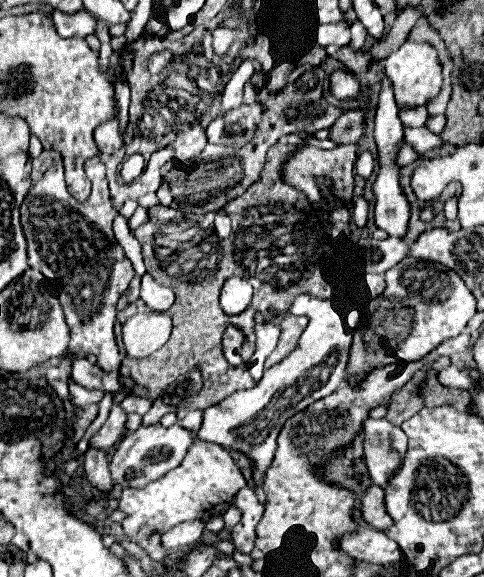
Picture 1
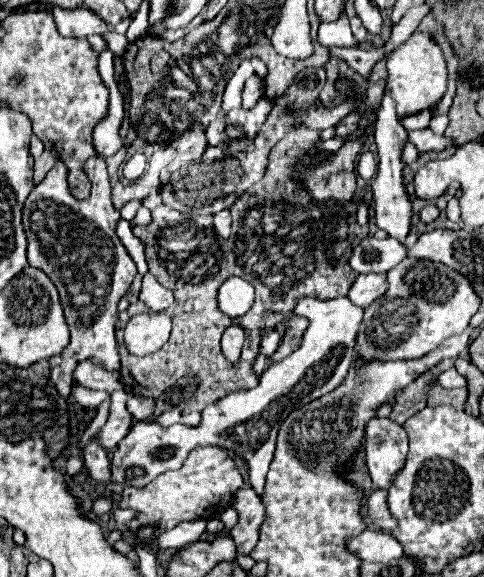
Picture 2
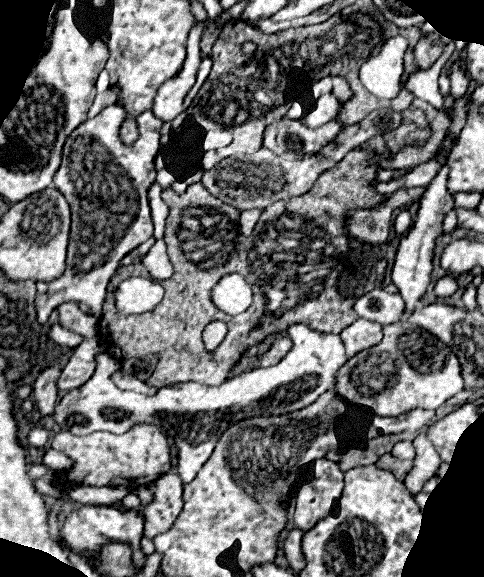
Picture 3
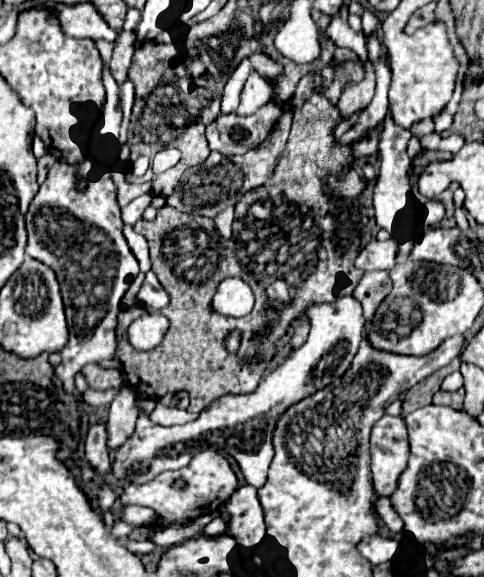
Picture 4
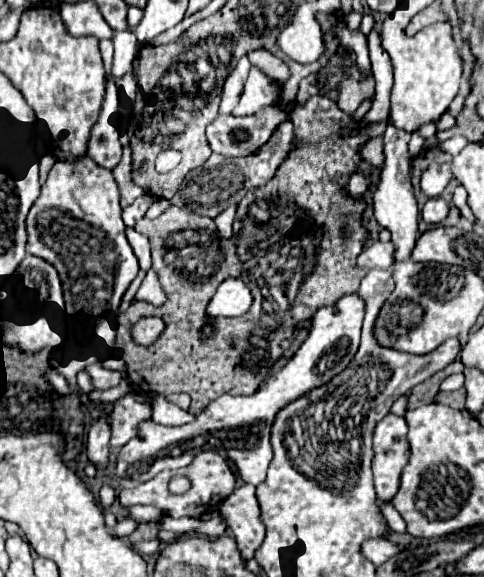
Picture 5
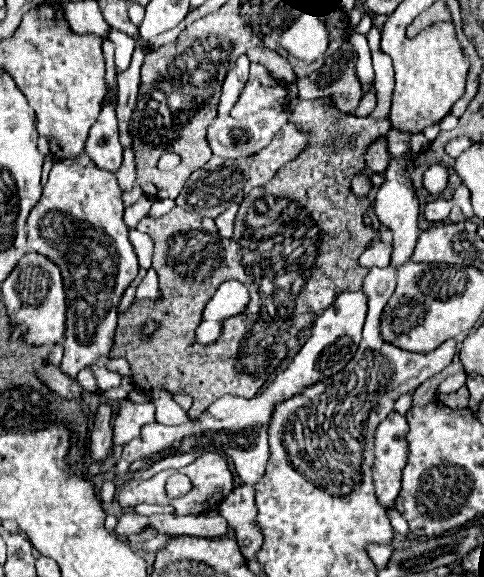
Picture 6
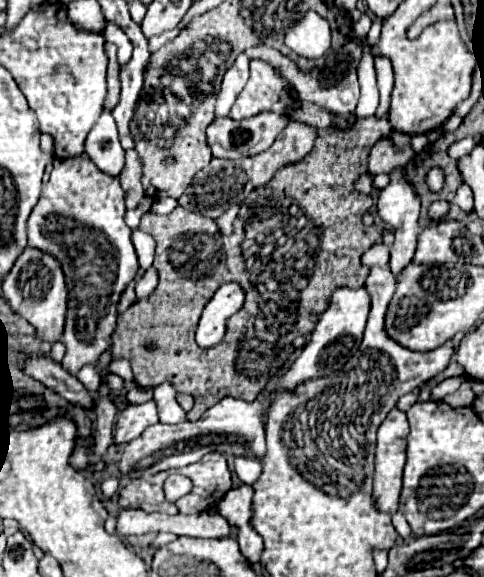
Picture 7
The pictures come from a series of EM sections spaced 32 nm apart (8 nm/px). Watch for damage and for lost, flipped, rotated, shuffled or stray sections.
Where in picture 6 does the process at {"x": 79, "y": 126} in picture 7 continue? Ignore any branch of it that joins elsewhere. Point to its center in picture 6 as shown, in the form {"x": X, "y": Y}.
{"x": 63, "y": 75}

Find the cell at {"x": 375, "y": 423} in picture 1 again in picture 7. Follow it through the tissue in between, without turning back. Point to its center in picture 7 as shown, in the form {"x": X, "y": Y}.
{"x": 391, "y": 455}

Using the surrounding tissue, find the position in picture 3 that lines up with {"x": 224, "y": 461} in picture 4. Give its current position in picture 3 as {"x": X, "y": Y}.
{"x": 163, "y": 443}

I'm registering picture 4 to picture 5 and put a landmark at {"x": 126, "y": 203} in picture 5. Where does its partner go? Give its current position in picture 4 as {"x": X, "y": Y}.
{"x": 126, "y": 203}

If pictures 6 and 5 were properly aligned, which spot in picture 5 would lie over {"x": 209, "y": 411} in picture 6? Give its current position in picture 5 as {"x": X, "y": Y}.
{"x": 209, "y": 411}

